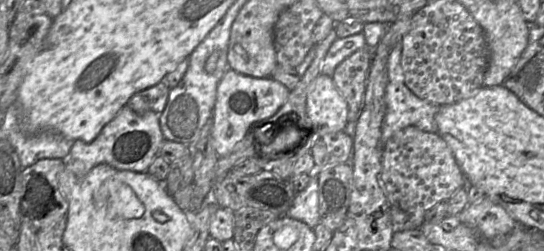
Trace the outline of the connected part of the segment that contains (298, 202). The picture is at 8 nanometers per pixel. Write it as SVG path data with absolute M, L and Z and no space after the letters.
M316 171L310 176L307 187L303 191L297 193L285 215L305 223L311 229L315 228L315 226L320 223L318 179Z

